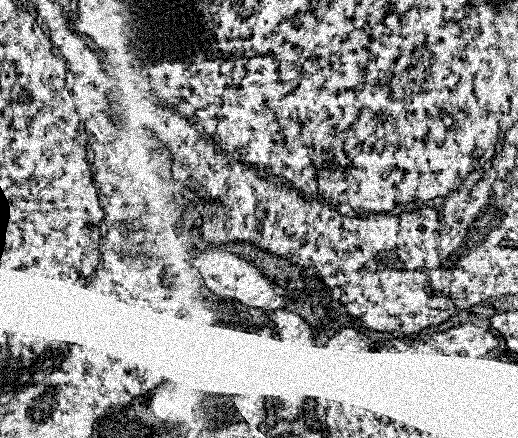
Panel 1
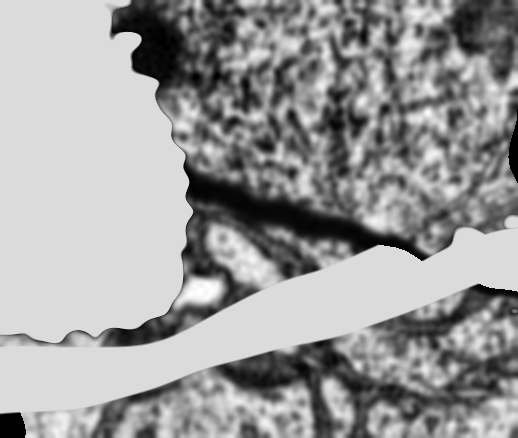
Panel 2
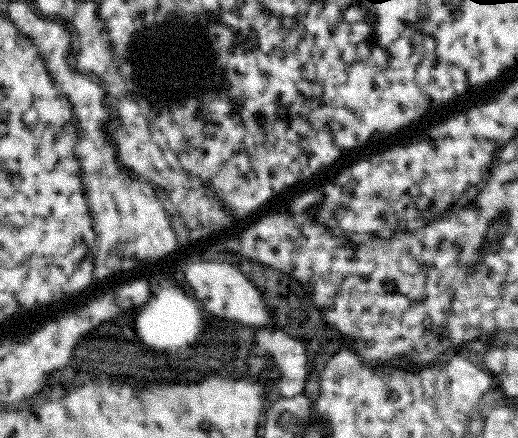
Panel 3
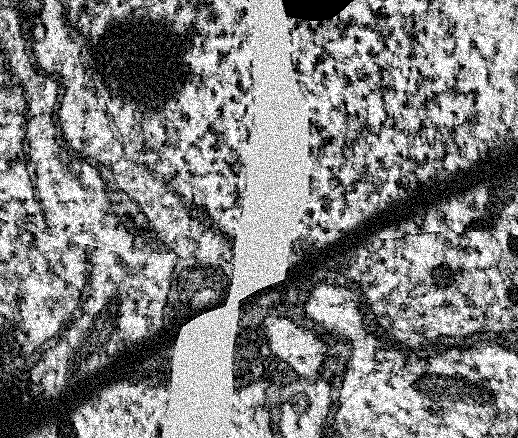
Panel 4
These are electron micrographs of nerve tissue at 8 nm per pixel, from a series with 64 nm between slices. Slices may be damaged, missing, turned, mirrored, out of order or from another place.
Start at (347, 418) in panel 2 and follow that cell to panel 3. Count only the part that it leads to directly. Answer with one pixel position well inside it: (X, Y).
(290, 356)

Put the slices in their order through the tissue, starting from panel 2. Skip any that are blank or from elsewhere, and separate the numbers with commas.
2, 1, 3, 4

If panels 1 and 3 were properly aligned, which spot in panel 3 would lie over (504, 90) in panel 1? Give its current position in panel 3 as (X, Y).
(497, 119)

